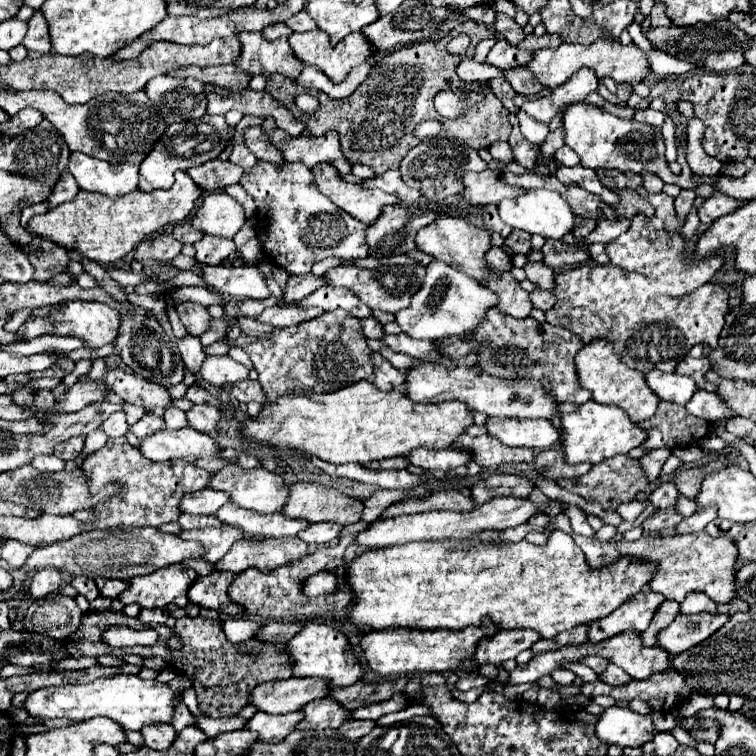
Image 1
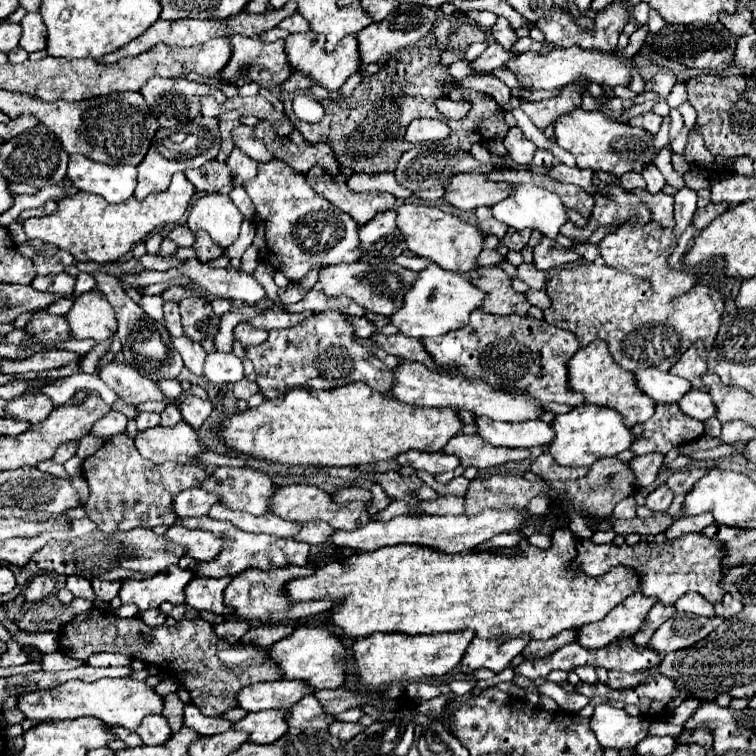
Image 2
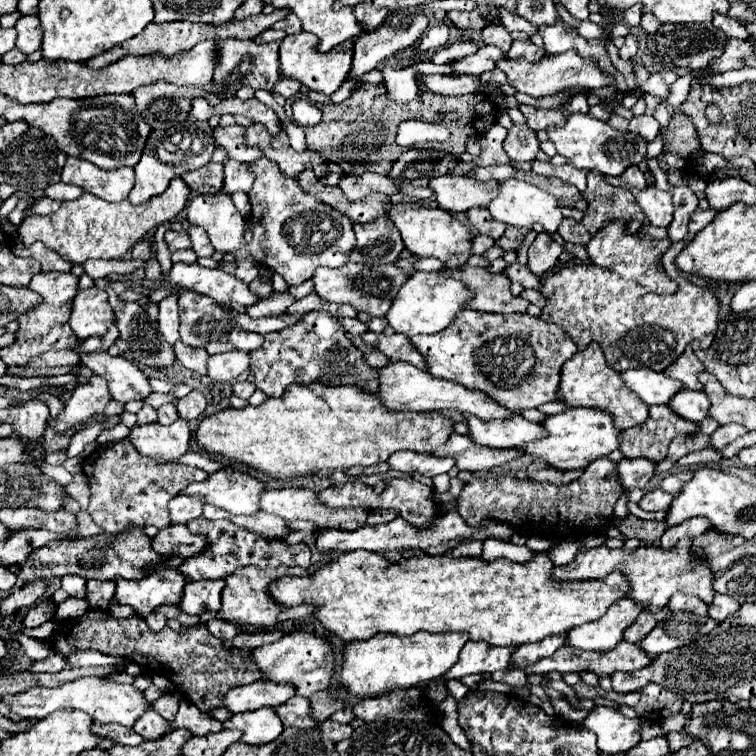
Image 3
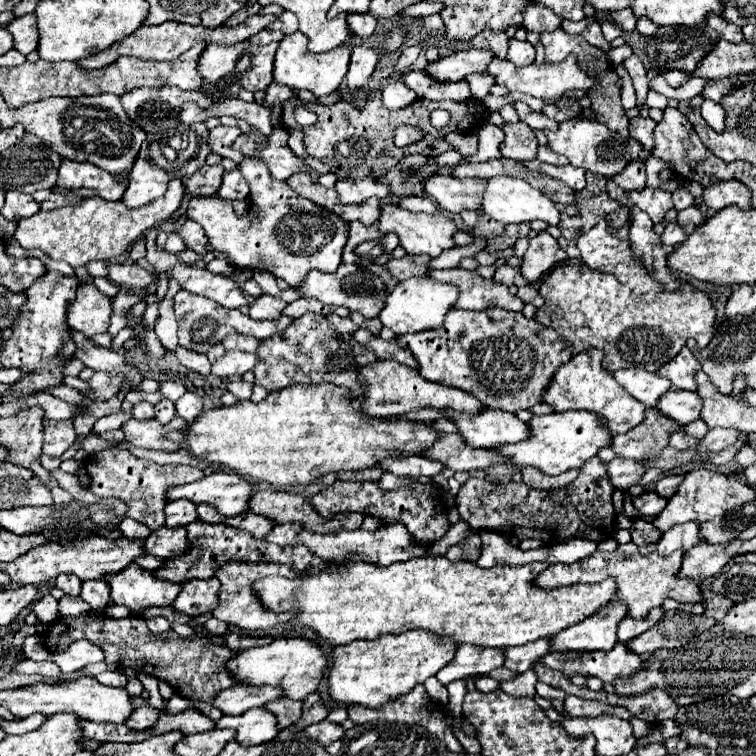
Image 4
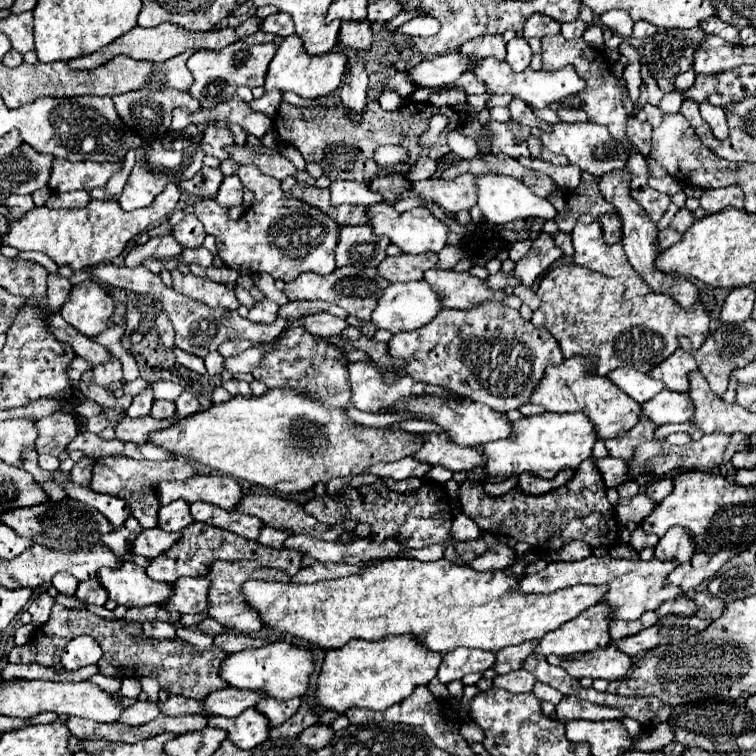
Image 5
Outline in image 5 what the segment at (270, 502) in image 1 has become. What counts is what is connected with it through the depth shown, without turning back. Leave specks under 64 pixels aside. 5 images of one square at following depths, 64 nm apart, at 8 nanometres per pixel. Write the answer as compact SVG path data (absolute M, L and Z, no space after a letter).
M208 474L208 476L194 476L186 482L164 482L156 488L156 496L160 496L160 504L168 504L174 500L186 502L208 502L220 506L226 512L234 512L244 496L244 488L240 480L232 476Z

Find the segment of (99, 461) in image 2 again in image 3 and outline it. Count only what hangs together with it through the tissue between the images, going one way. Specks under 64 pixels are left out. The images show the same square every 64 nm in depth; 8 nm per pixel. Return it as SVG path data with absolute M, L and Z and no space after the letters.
M128 438L100 446L94 454L84 458L84 474L88 476L92 492L88 514L106 534L124 532L128 526L156 526L160 530L168 528L168 502L190 482L206 480L208 476L204 470L186 464L158 464L148 460L136 452Z

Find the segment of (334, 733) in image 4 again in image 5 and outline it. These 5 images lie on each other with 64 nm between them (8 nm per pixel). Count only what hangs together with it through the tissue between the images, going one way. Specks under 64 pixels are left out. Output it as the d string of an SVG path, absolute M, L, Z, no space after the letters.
M314 724L300 734L300 742L308 744L308 748L312 748L312 750L320 750L320 748L328 746L332 742L332 738L334 738L334 730L326 724Z

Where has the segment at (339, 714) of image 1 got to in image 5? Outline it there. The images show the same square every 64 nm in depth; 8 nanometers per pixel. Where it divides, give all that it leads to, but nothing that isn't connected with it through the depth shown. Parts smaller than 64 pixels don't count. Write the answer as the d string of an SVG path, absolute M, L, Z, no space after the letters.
M268 696L268 698L260 700L260 704L256 708L270 718L270 726L280 726L280 724L284 724L288 718L292 718L296 714L298 706L300 706L300 698L276 700L276 698Z

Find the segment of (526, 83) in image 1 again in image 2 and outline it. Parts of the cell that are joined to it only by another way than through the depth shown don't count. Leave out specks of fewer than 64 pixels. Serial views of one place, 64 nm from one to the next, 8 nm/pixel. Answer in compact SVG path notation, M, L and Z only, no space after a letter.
M500 68L500 70L496 70L496 72L492 72L496 78L500 78L506 86L510 86L510 88L522 88L522 84L518 82L518 78L516 78L516 74L514 72L510 72L510 70L506 70L506 68Z

